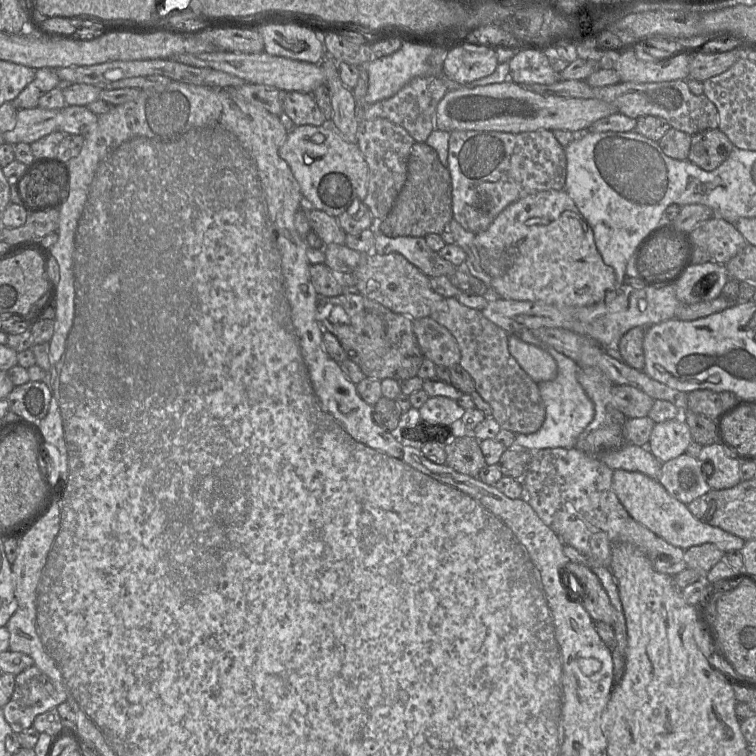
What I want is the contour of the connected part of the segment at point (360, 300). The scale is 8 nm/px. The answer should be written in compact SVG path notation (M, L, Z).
M360 293L321 297L317 313L323 331L329 331L339 340L348 358L360 367L366 377L399 382L417 376L424 356L413 332L411 318L392 312Z

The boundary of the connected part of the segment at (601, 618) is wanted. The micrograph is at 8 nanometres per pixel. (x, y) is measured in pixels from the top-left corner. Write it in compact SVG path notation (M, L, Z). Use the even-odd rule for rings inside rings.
M569 562L564 573L568 571L572 574L565 576L564 581L575 579L579 582L579 586L569 583L566 586L568 593L582 604L594 622L604 622L612 626L617 618L616 610L592 569L583 564Z

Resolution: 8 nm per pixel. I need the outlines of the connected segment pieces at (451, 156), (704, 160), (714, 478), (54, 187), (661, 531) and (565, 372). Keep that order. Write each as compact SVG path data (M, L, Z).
M547 129L512 134L500 131L454 130L450 132L448 147L448 168L452 181L453 218L467 231L477 234L486 230L497 215L509 204L527 196L546 190L563 190L566 184L565 148L557 141L553 132Z
M718 128L692 135L688 160L705 171L713 171L731 154L734 145Z
M721 442L703 446L698 460L701 462L702 474L711 490L722 490L736 486L742 480L738 453L729 452Z
M48 162L31 168L21 180L17 192L32 207L51 206L66 200L69 172L65 162Z
M614 470L612 489L627 513L639 524L645 526L669 544L687 550L705 543L714 544L724 553L741 551L746 541L718 527L697 519L687 505L673 498L658 482L643 473Z
M522 331L517 335L523 342L548 352L557 363L557 375L553 380L537 383L545 405L545 421L541 428L528 435L515 434L515 446L521 450L535 452L547 448L575 448L577 439L593 420L595 408L578 381L578 364L568 356L536 338L531 331Z

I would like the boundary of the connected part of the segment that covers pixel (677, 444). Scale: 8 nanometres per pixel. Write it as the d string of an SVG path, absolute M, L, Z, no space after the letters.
M678 417L654 425L647 449L661 463L665 463L686 453L692 441L690 428L682 417Z

